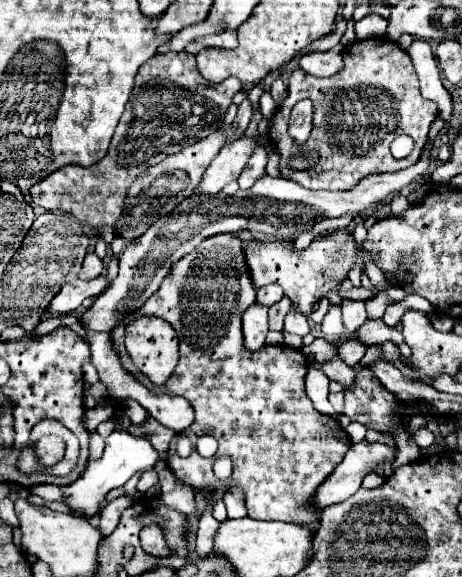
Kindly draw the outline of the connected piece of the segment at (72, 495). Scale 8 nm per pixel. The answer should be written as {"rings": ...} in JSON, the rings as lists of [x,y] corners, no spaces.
{"rings":[[[113,431],[105,439],[105,453],[99,461],[89,461],[81,479],[69,483],[69,485],[33,485],[29,487],[29,493],[39,495],[45,501],[67,501],[71,511],[77,511],[81,515],[93,515],[99,511],[103,497],[107,491],[125,485],[133,475],[141,475],[145,471],[151,471],[161,461],[159,453],[151,445],[147,435],[131,435],[129,431]]]}

